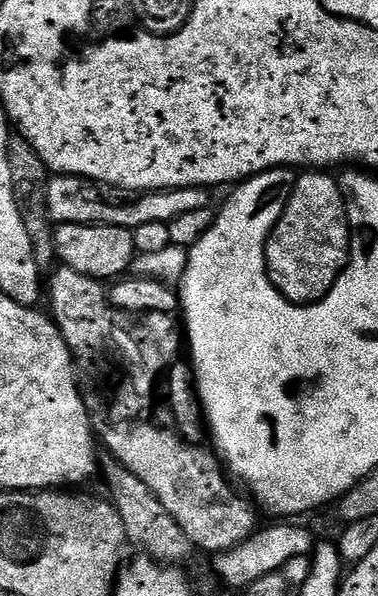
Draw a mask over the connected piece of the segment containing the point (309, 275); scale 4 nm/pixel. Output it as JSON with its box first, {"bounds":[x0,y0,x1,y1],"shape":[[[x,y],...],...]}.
{"bounds":[264,172,352,304],"shape":[[[304,172],[297,177],[292,194],[288,198],[286,208],[282,212],[282,216],[278,220],[278,224],[274,224],[274,228],[270,232],[267,244],[264,245],[264,259],[266,260],[266,268],[268,269],[268,279],[274,284],[274,288],[289,302],[297,304],[315,304],[320,302],[333,288],[334,284],[340,278],[340,273],[344,267],[348,265],[348,256],[352,244],[352,231],[348,228],[348,213],[346,212],[346,204],[344,203],[344,194],[340,191],[340,183],[335,177],[331,178],[328,172]]]}

